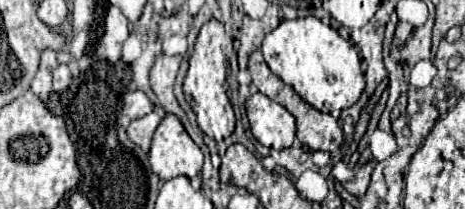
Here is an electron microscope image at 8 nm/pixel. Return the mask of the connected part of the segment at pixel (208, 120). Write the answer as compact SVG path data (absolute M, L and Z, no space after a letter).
M209 19L197 35L195 51L189 59L189 71L183 83L185 97L197 115L199 129L215 141L227 139L233 133L236 123L235 113L233 113L233 107L227 95L229 91L229 83L227 83L229 59L227 56L230 55L229 53L234 53L234 47L231 45L231 37L225 32L223 23L217 19Z

